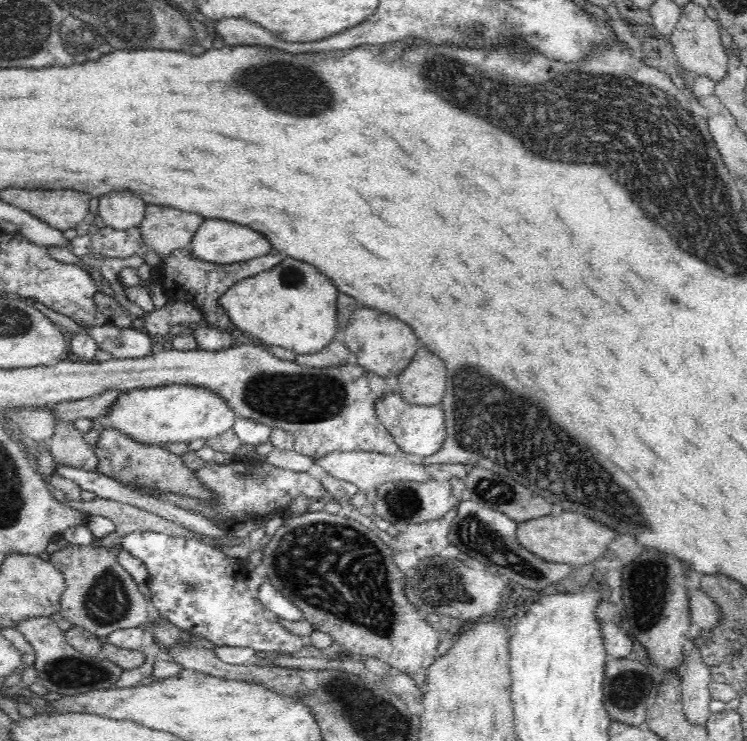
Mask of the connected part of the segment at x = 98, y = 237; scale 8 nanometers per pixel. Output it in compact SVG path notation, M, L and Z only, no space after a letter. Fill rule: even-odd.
M105 226L91 234L86 231L83 236L83 229L78 234L78 238L71 240L73 249L71 250L77 258L88 252L97 252L110 256L110 258L128 258L128 256L141 256L146 258L152 250L141 237L140 227L134 226L126 230L116 230Z

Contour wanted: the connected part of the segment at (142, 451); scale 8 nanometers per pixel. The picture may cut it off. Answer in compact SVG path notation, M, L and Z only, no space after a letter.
M106 427L95 445L95 453L98 459L96 471L99 474L115 479L120 485L131 487L132 490L145 491L143 494L146 496L155 497L170 491L170 493L190 495L206 504L215 501L213 492L203 486L196 473L186 466L182 457L166 449L166 446L140 443L114 427Z

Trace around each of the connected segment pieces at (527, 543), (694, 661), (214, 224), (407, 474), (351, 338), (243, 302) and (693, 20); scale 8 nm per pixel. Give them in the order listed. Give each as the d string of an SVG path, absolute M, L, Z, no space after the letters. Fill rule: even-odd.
M552 510L550 514L533 518L519 523L515 536L522 548L538 555L548 562L566 563L569 565L583 565L592 563L609 551L608 546L618 538L616 530L610 526L602 526L602 522L594 522L586 518L586 514L574 512L558 512Z
M695 639L692 650L683 658L683 664L681 693L684 714L692 723L704 724L711 714L708 703L713 699L709 691L713 676Z
M205 220L202 226L195 231L194 238L191 239L189 245L191 256L218 265L244 262L251 258L258 258L259 255L272 254L273 252L270 250L272 250L272 246L264 234L250 230L248 226L234 226L234 224L222 222L222 220Z
M354 451L354 452L330 452L324 456L314 459L314 462L319 467L322 467L329 476L329 482L335 486L337 480L350 482L355 484L359 491L364 493L378 490L378 486L386 484L386 482L396 481L414 481L422 482L428 479L428 474L425 472L424 465L418 465L415 459L409 461L396 461L390 455L377 452Z
M360 306L354 311L346 323L344 335L344 345L349 349L355 364L391 382L403 374L418 350L418 336L414 334L414 330L402 326L402 322L398 322L398 317L370 307Z
M282 258L272 269L234 283L219 298L219 306L230 317L232 325L240 331L258 336L264 344L268 344L267 348L283 347L293 350L296 355L315 354L334 342L336 333L340 330L337 319L338 292L330 278L318 272L318 268L294 258Z
M690 2L681 8L681 15L670 36L669 42L673 46L674 56L682 68L694 75L707 76L716 84L726 78L728 56L726 49L722 46L719 33L718 20L709 18L704 7Z

